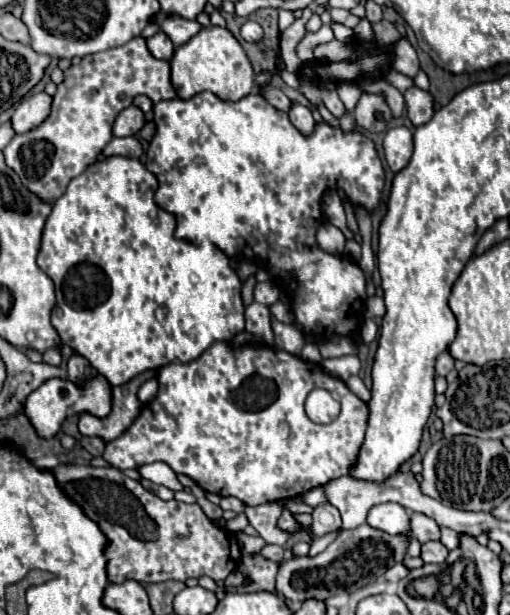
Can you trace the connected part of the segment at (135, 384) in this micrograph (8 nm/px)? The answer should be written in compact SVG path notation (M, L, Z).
M150 370L143 375L137 375L135 379L131 379L125 385L111 387L111 413L105 419L97 419L95 415L81 413L79 415L81 435L101 437L105 443L123 435L141 411L141 403L137 399L137 389L141 387L141 383L145 383L147 379L155 376L156 372Z

